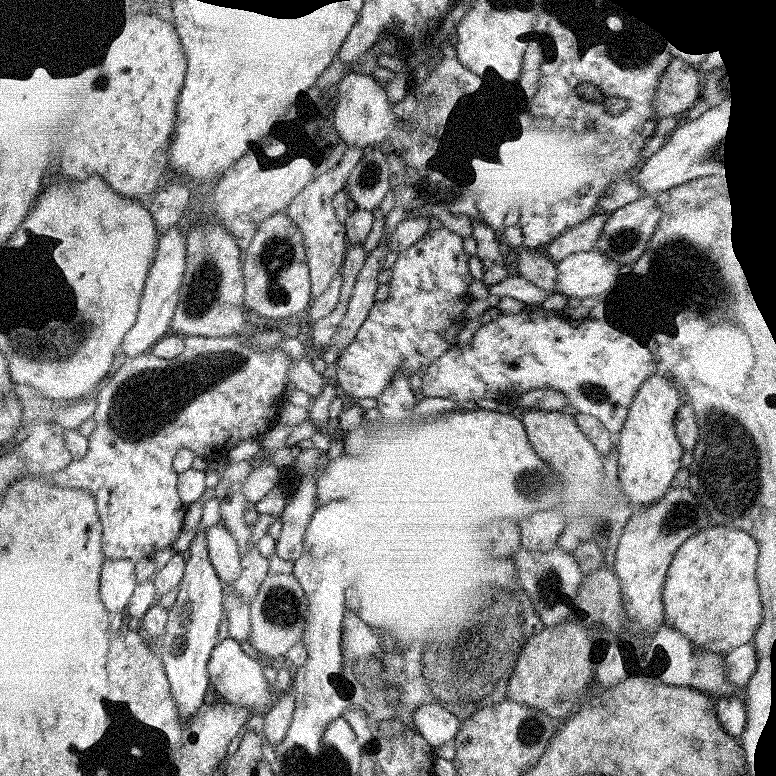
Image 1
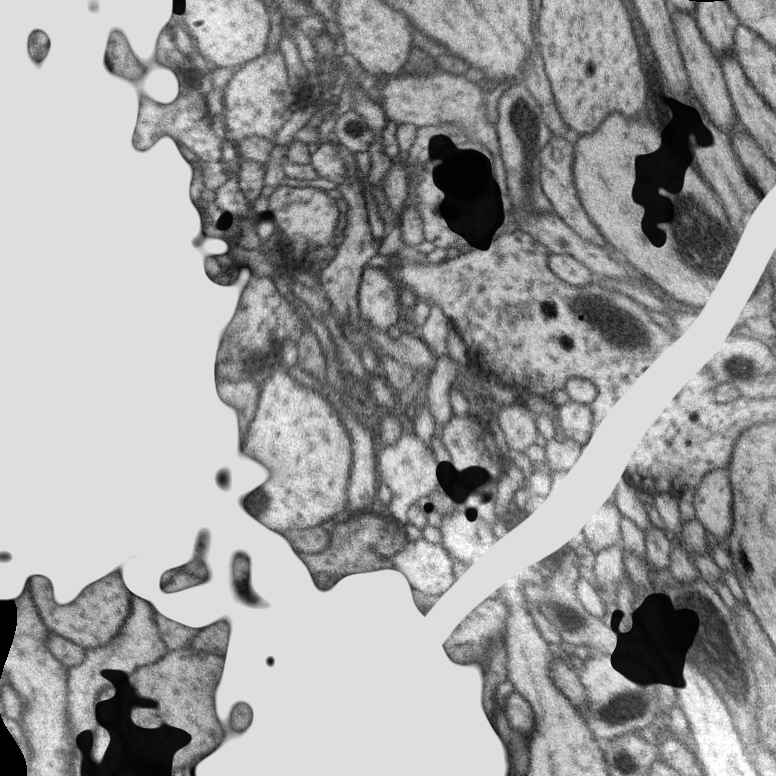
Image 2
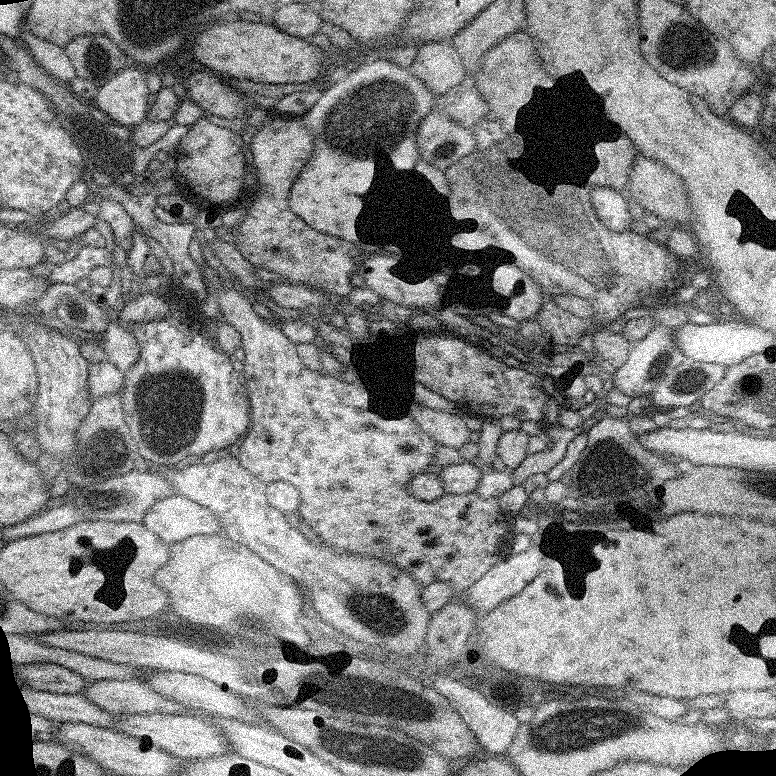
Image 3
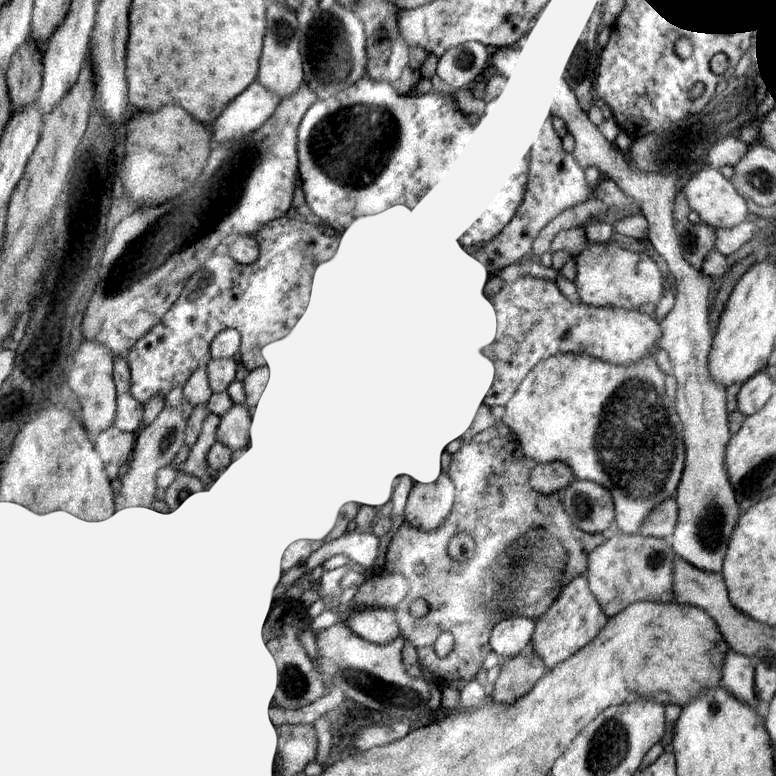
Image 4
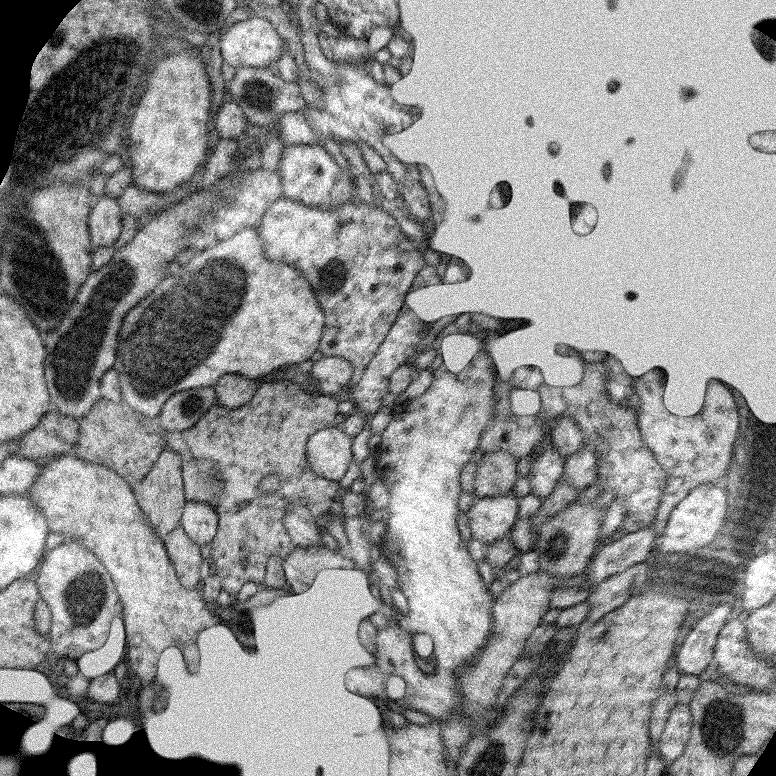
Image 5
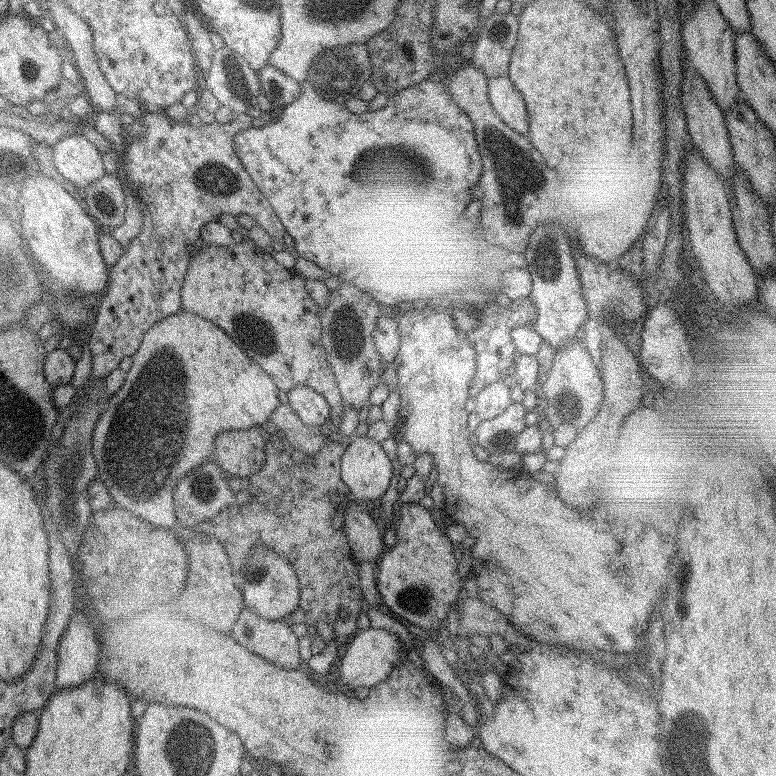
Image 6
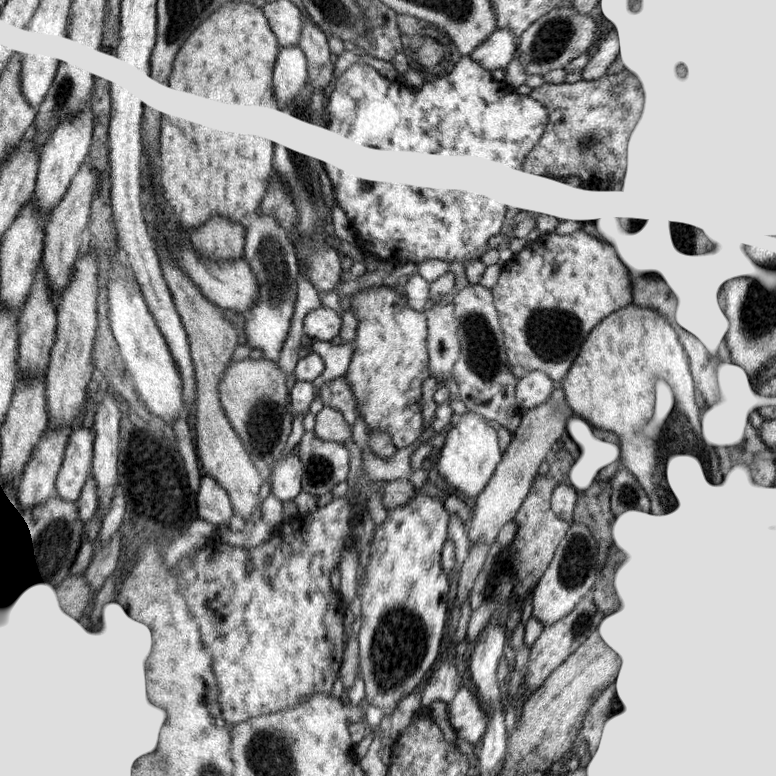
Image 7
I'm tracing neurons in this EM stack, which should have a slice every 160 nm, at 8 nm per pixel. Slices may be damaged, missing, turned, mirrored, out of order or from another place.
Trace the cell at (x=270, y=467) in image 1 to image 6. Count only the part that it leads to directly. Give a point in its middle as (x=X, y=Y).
(x=493, y=401)

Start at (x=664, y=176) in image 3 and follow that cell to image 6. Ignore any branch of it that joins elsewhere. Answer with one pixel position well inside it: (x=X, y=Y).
(x=272, y=639)

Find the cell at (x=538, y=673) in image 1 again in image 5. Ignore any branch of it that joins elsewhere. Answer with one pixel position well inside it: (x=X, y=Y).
(x=132, y=447)

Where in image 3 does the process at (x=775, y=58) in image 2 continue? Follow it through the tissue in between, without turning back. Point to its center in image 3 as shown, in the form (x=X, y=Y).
(x=187, y=738)

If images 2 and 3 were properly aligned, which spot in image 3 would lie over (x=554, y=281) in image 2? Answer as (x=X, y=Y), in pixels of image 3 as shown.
(x=293, y=488)

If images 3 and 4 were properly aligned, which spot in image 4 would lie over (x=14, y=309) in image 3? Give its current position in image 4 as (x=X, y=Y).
(x=471, y=4)

